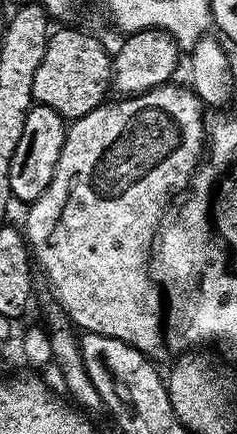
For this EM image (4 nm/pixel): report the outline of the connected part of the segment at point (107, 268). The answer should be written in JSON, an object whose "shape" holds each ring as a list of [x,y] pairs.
{"shape":[[[159,85],[156,89],[146,89],[133,97],[120,96],[115,99],[119,101],[108,100],[93,111],[89,111],[89,115],[76,117],[68,124],[65,147],[61,147],[61,159],[57,159],[57,171],[49,187],[45,187],[43,194],[36,201],[30,202],[28,209],[31,210],[27,213],[25,238],[33,252],[34,264],[38,268],[39,265],[43,268],[43,273],[51,284],[51,293],[55,296],[56,303],[64,309],[60,310],[66,314],[76,330],[112,336],[113,339],[123,340],[146,355],[154,355],[153,353],[159,353],[163,349],[163,305],[159,302],[160,286],[156,284],[149,272],[149,258],[156,244],[157,230],[164,220],[163,212],[167,209],[167,200],[170,199],[171,193],[177,192],[178,189],[186,190],[190,186],[191,178],[204,160],[209,129],[208,126],[203,126],[205,105],[190,88],[178,89],[175,85]]]}

